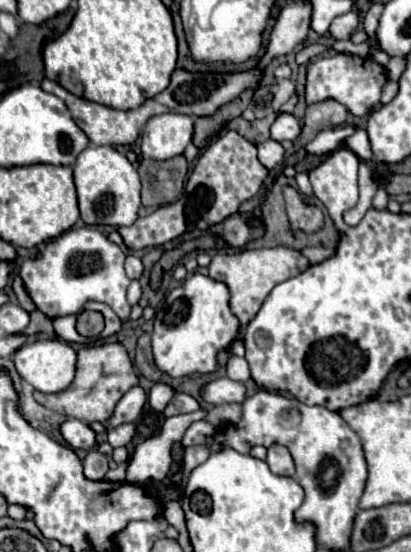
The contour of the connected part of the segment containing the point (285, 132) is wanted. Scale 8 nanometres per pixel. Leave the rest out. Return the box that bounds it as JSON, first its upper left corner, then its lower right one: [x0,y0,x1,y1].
[270,114,300,142]

